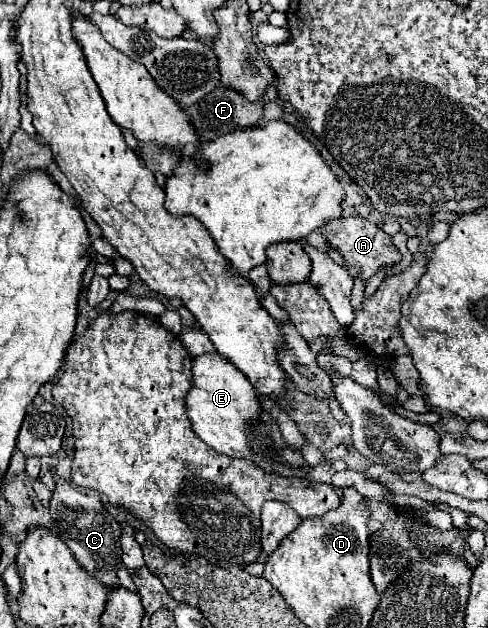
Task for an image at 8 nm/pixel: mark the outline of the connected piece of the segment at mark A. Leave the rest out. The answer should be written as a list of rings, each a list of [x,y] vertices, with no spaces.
[[[341,217],[341,219],[329,221],[319,229],[319,233],[345,259],[343,267],[351,273],[351,277],[361,279],[363,283],[367,283],[383,267],[393,267],[401,261],[401,253],[393,245],[391,237],[383,229],[379,229],[375,223],[371,223],[363,217]]]

